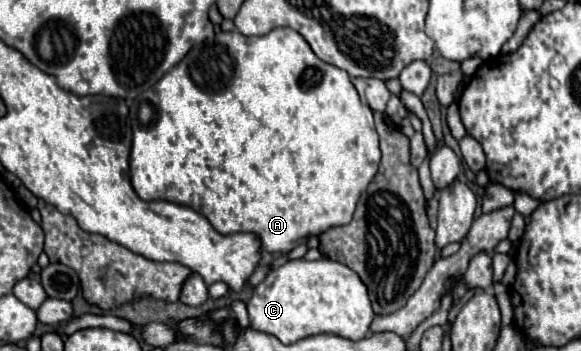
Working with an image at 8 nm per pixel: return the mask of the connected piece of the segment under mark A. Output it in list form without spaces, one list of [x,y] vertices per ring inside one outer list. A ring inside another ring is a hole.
[[[274,28],[264,36],[242,36],[240,32],[220,32],[216,40],[202,42],[194,46],[178,66],[174,66],[162,80],[134,98],[130,106],[132,118],[132,154],[130,154],[130,178],[136,194],[150,202],[150,200],[170,200],[174,204],[188,206],[198,214],[206,216],[210,224],[222,234],[234,232],[250,232],[260,240],[260,248],[264,252],[288,252],[296,244],[302,244],[310,236],[318,236],[328,228],[348,224],[356,210],[356,202],[360,194],[368,188],[370,180],[374,178],[380,166],[380,148],[378,148],[378,132],[373,111],[364,104],[350,76],[328,64],[322,62],[308,46],[308,42],[294,32],[292,28]]]

